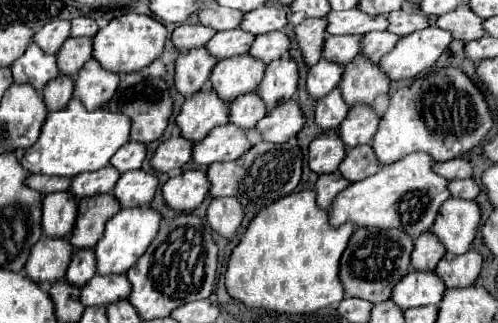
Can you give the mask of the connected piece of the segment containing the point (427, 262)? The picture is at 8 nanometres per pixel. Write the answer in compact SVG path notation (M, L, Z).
M426 232L416 238L410 264L420 272L430 272L434 270L434 264L438 264L438 260L444 254L446 250L442 250L442 244L438 244L438 238L432 232Z

